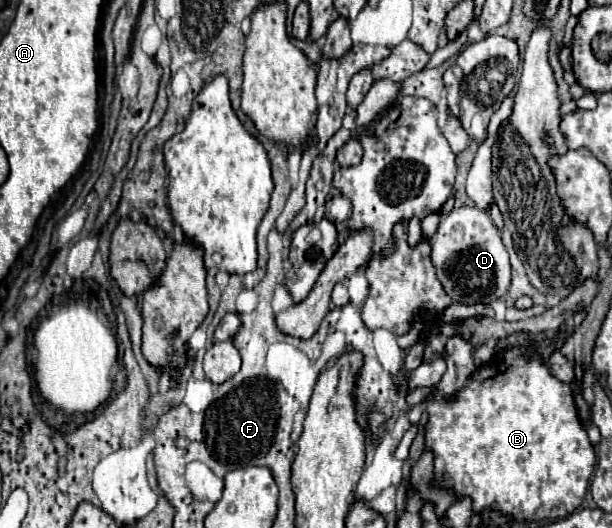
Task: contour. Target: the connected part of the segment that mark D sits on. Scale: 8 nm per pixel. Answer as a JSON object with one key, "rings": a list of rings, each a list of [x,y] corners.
{"rings":[[[476,206],[454,208],[442,218],[436,234],[432,236],[432,262],[444,290],[460,304],[490,304],[510,286],[510,260],[506,246],[502,244],[492,218]]]}

